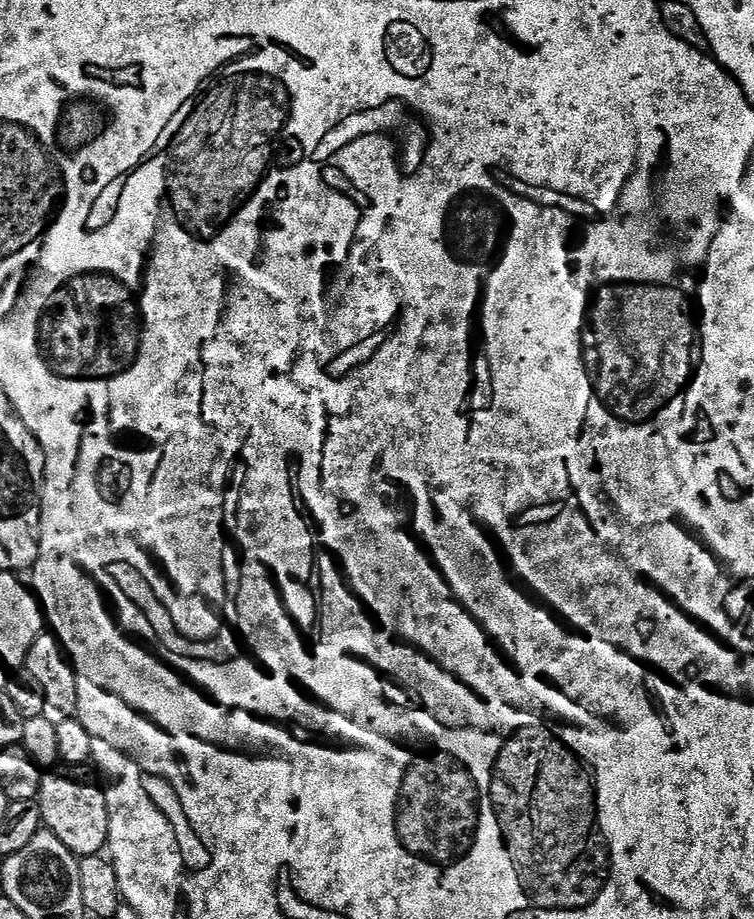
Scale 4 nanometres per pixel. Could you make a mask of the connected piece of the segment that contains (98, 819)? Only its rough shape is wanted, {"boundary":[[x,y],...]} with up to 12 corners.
{"boundary":[[45,775],[43,827],[75,856],[108,842],[101,785]]}

